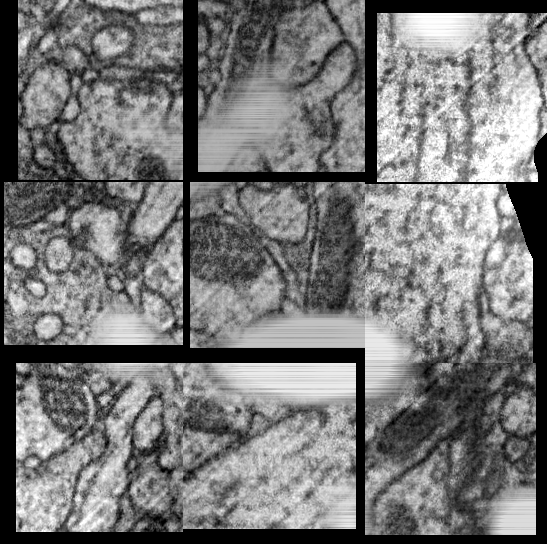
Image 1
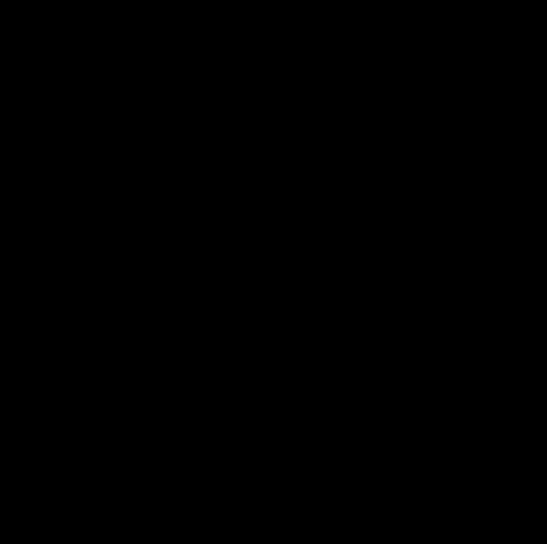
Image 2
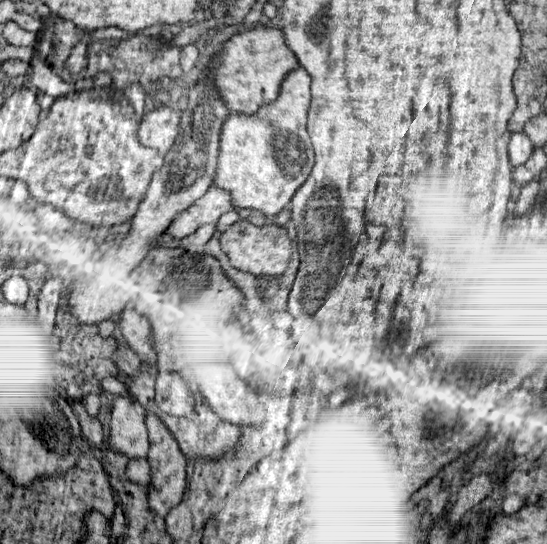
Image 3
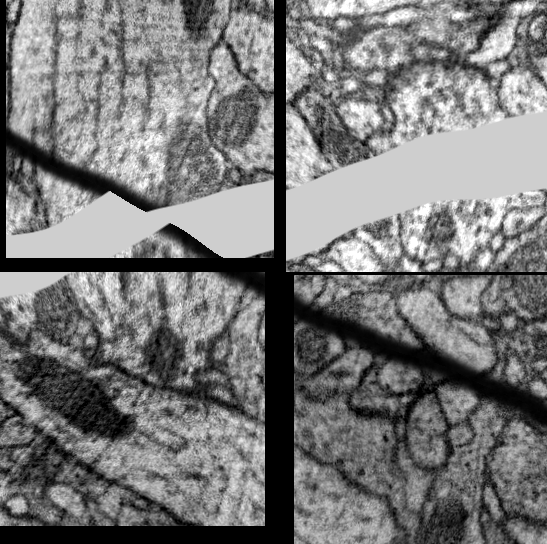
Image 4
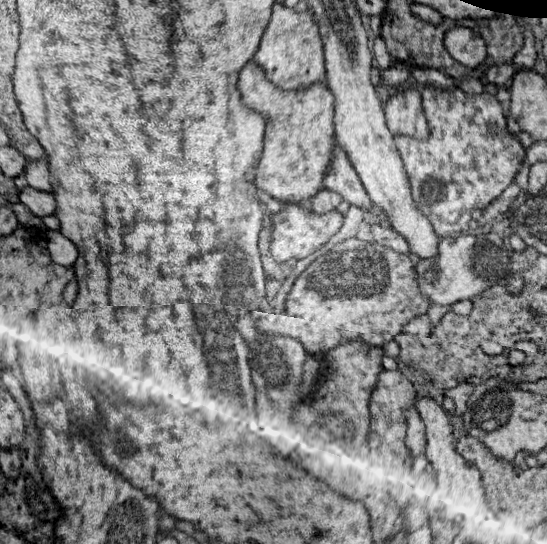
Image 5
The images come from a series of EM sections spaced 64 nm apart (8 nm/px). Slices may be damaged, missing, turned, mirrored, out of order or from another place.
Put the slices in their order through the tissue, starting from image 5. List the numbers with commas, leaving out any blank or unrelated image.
5, 1, 3, 4

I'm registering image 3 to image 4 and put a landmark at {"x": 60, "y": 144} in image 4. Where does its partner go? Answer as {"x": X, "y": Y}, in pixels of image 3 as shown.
{"x": 460, "y": 125}

